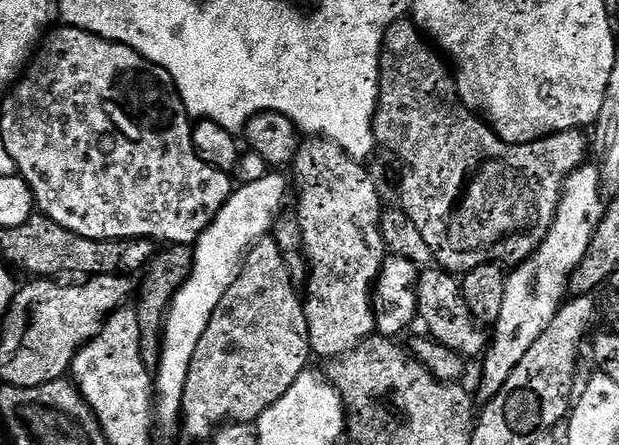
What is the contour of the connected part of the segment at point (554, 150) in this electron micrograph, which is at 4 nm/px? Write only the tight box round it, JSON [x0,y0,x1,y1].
[373,20,589,276]

